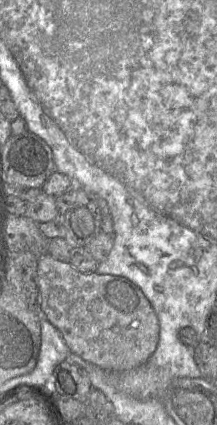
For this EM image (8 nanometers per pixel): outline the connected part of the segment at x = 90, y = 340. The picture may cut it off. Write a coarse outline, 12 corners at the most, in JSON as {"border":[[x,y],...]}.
{"border":[[38,257],[40,309],[106,372],[146,363],[159,320],[125,277]]}

